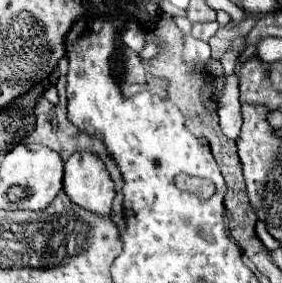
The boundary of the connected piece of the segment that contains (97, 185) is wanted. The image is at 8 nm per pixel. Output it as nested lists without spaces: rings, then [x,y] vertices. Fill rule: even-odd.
[[[74,153],[64,165],[64,191],[78,207],[110,217],[116,227],[124,227],[124,217],[112,213],[112,201],[116,197],[114,181],[110,179],[104,163],[92,153]]]

